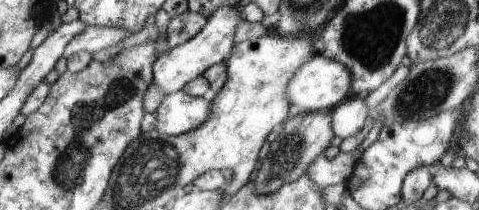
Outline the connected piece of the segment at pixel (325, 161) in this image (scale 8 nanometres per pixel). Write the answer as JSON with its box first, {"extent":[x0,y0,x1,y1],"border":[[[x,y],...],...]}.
{"extent":[306,150,359,188],"border":[[[359,150],[355,152],[338,152],[335,156],[328,158],[324,154],[317,156],[306,172],[309,174],[309,179],[313,180],[320,188],[326,186],[335,187],[337,183],[345,185],[353,166],[359,157]]]}

